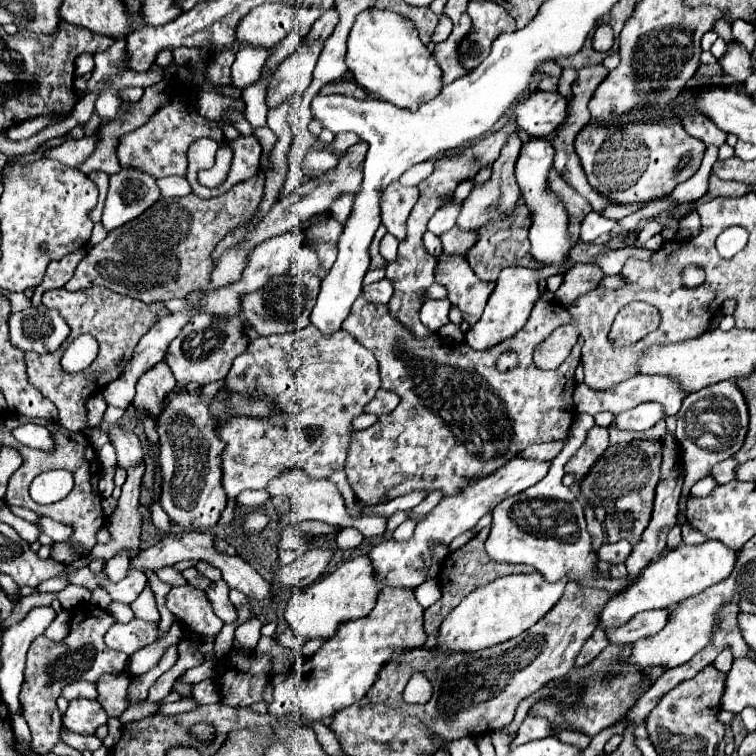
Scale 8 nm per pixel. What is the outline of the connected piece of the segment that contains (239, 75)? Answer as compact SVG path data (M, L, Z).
M242 47L232 65L232 87L248 87L260 79L260 69L270 57L270 49Z

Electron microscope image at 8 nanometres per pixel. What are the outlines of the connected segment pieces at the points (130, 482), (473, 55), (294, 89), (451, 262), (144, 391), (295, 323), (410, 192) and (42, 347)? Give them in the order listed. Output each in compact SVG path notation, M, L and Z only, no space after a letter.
M144 463L140 467L130 467L128 479L122 485L122 495L118 499L118 507L112 513L112 517L106 521L106 529L110 531L112 539L104 547L94 547L90 557L74 561L72 567L82 567L88 565L92 559L112 559L120 551L128 551L130 561L138 555L140 551L140 531L142 531L142 513L138 511L138 501L140 501L140 485L142 485L142 475L144 475Z
M470 1L468 15L472 17L472 31L460 45L460 61L466 69L474 69L488 57L496 35L517 28L513 17L492 1Z
M332 7L332 9L328 9L328 11L312 25L310 33L302 39L300 47L276 69L272 81L270 81L268 87L266 87L266 105L268 105L270 109L272 109L272 107L278 107L280 103L284 103L286 99L290 99L292 95L304 93L304 91L308 89L308 85L310 85L310 81L312 81L312 69L314 69L316 61L318 61L318 55L320 55L320 51L322 51L322 47L324 47L324 41L332 35L336 23L338 23L338 13L336 13L336 9Z
M444 253L438 257L436 281L446 287L448 295L490 295L496 287L494 283L476 279L476 273L468 267L468 261L464 257Z
M160 361L156 367L148 369L138 383L136 383L136 397L134 397L134 407L142 407L150 411L154 419L158 419L162 411L162 401L164 397L176 387L176 379L168 367L168 363Z
M284 273L284 275L276 275L276 279L270 279L268 287L262 287L256 293L242 295L240 307L244 311L244 317L248 319L248 325L258 335L288 333L288 331L302 329L304 325L310 325L310 311L316 303L316 297L320 291L320 281L322 279L314 273L304 273L300 277L292 277L290 273Z
M398 181L382 193L382 223L398 241L406 239L406 219L418 201L418 187L402 187Z
M30 305L24 311L12 313L8 325L10 343L24 353L52 353L64 343L70 333L70 327L62 315L56 309L48 309L44 305Z

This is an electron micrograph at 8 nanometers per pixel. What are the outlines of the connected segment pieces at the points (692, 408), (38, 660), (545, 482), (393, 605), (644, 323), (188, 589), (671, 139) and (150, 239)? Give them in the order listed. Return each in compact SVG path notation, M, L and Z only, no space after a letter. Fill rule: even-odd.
M720 381L716 385L708 385L696 393L690 393L684 399L676 419L678 419L678 425L674 435L682 449L682 461L686 465L686 481L680 496L682 499L689 496L690 487L696 481L700 481L700 479L694 479L694 475L690 475L688 469L692 467L712 469L716 463L736 455L736 451L742 447L748 431L748 407L734 381Z
M78 605L70 619L70 633L62 641L50 641L46 637L36 637L28 649L26 661L26 685L20 693L22 715L32 731L32 749L46 755L54 743L58 743L58 733L62 727L62 715L58 711L56 699L62 689L78 679L96 683L104 673L118 673L126 669L126 655L112 651L104 643L104 633L112 627L114 619L108 611L96 605Z
M578 413L570 427L568 441L564 443L558 457L554 457L550 463L548 475L542 481L538 481L534 487L504 499L492 511L494 519L492 519L490 537L486 541L486 553L490 555L490 559L500 563L532 565L548 581L560 581L562 577L568 577L568 581L578 581L582 583L582 587L604 589L610 595L616 595L616 591L624 591L624 587L632 583L632 575L612 579L610 575L598 571L600 559L598 559L598 551L592 549L590 535L586 531L584 507L578 501L576 493L570 487L562 485L564 465L582 447L592 427L594 427L594 417Z
M384 587L376 607L366 617L344 623L340 631L306 661L304 669L300 669L304 675L292 697L300 709L300 721L308 725L310 721L332 717L336 711L358 703L372 689L372 683L376 683L376 677L386 663L404 651L424 647L424 643L424 609L418 605L414 591Z
M628 303L616 317L610 329L610 341L614 347L624 347L640 341L660 325L660 313L648 303Z
M192 585L172 587L172 591L166 595L166 607L178 621L200 635L216 637L224 627L224 623L212 613L210 601L206 599L204 591L194 589Z
M660 113L650 115L648 123L636 121L608 127L588 123L576 137L576 153L580 155L588 183L600 195L606 195L618 203L654 201L670 195L678 183L688 181L698 171L704 151L704 143L690 137L680 119ZM686 151L694 151L694 157L686 169L676 173L676 165Z
M260 171L252 179L240 181L228 193L212 197L212 199L200 199L194 193L186 197L178 197L178 199L160 197L156 205L146 209L140 217L118 227L116 231L112 231L112 235L108 233L108 237L102 243L86 251L82 261L76 267L74 277L66 283L66 289L82 291L92 285L102 285L120 295L128 295L144 303L154 303L154 301L168 301L174 297L182 299L190 291L206 287L210 279L210 271L212 271L212 251L228 233L232 233L240 225L246 225L258 213L260 201L264 197L264 181L266 177Z

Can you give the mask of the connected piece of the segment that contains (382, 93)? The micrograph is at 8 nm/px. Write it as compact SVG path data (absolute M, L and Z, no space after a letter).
M366 9L356 17L348 35L346 65L368 95L402 109L416 109L424 99L434 99L442 91L442 69L434 55L420 43L412 23L392 11Z

